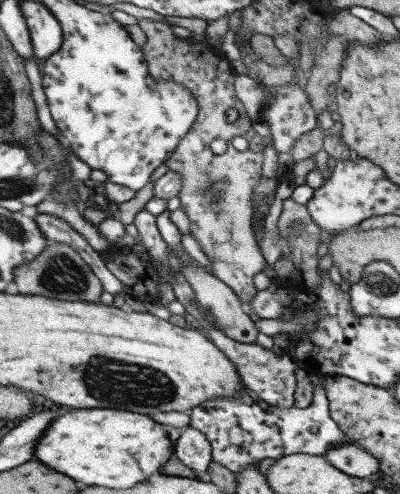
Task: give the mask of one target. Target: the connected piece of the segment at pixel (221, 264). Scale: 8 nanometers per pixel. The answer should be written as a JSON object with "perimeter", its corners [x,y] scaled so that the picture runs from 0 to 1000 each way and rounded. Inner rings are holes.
{"perimeter":[[[353,38],[348,51],[370,77],[353,99],[373,156],[385,164],[430,162],[475,180],[475,188],[490,196],[498,225],[493,239],[413,330],[420,346],[455,352],[455,383],[445,387],[445,399],[450,421],[475,445],[475,474],[518,516],[543,565],[573,577],[613,621],[625,617],[643,593],[633,563],[665,538],[630,468],[630,397],[658,354],[658,306],[668,283],[635,267],[633,247],[590,192],[585,160],[593,148],[570,132],[570,123],[540,123],[540,103],[530,91],[483,79],[450,83],[440,79],[425,51],[378,38]],[[575,219],[593,221],[598,229],[583,249],[568,245],[565,225]],[[590,275],[620,283],[620,302],[598,306],[580,296],[580,281]],[[545,281],[570,294],[565,308],[553,314],[535,312],[525,302],[525,291]]]}

